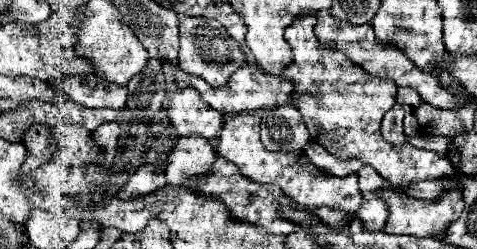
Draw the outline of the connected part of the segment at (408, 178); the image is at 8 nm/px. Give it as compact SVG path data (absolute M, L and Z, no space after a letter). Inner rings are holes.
M303 16L295 18L293 24L287 26L285 40L293 50L293 60L281 74L283 80L289 80L295 86L295 102L291 104L303 116L311 140L341 160L359 158L365 164L375 166L375 170L393 184L451 176L455 168L451 162L447 162L445 156L429 150L419 150L411 144L393 146L383 140L379 122L383 114L395 104L395 82L379 78L369 80L371 76L359 70L359 66L353 66L341 50L323 50L313 32L313 24L313 16Z

